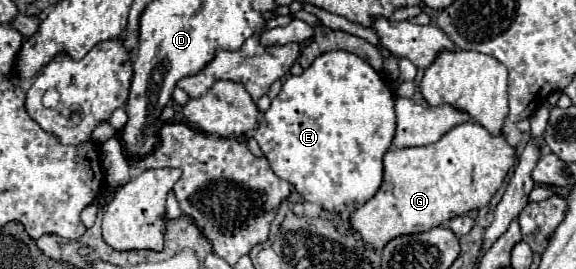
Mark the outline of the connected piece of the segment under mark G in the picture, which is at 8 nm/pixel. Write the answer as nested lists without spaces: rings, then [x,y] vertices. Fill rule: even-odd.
[[[474,121],[452,127],[432,145],[390,149],[384,155],[384,183],[368,203],[354,211],[350,223],[366,243],[382,249],[398,235],[422,233],[472,209],[486,207],[514,161],[516,149],[508,145],[504,133],[492,135]]]

